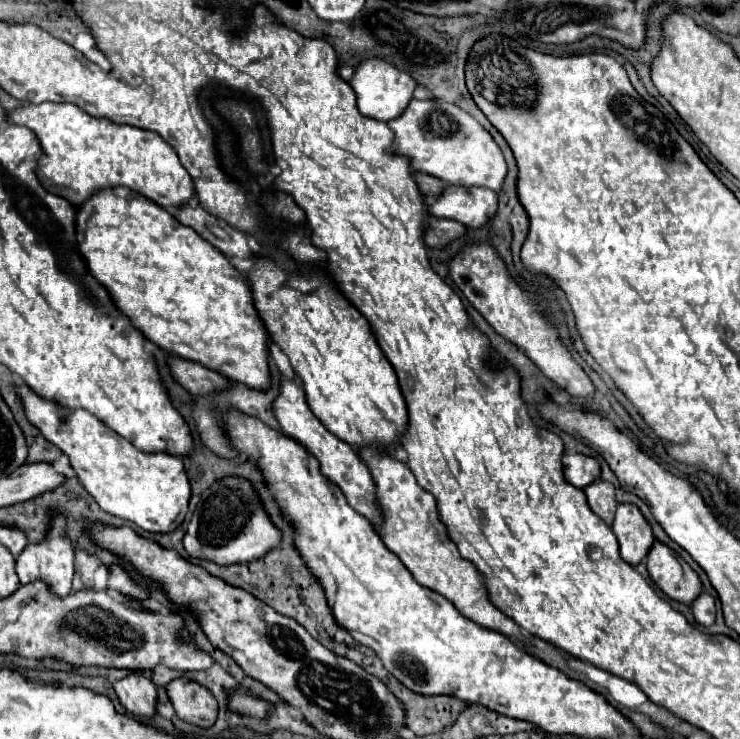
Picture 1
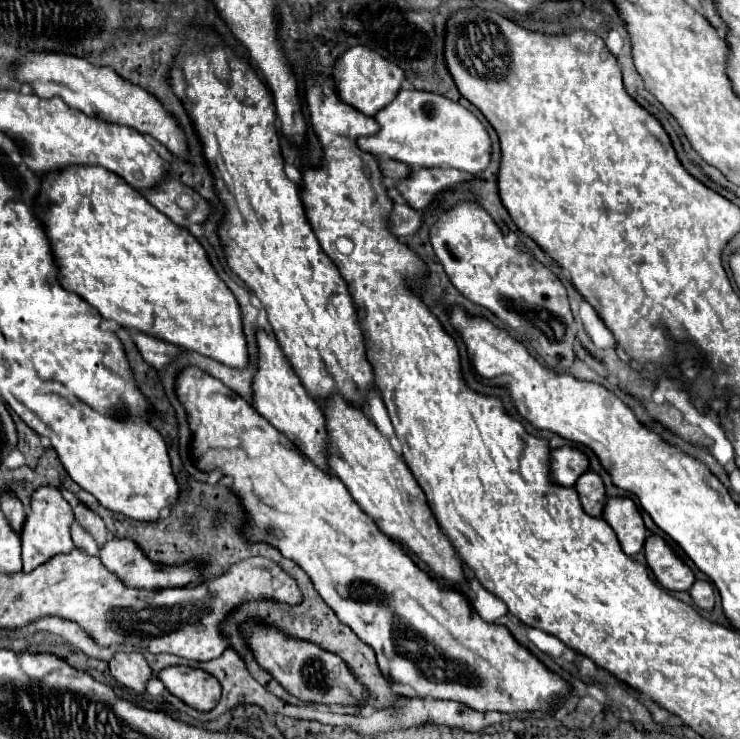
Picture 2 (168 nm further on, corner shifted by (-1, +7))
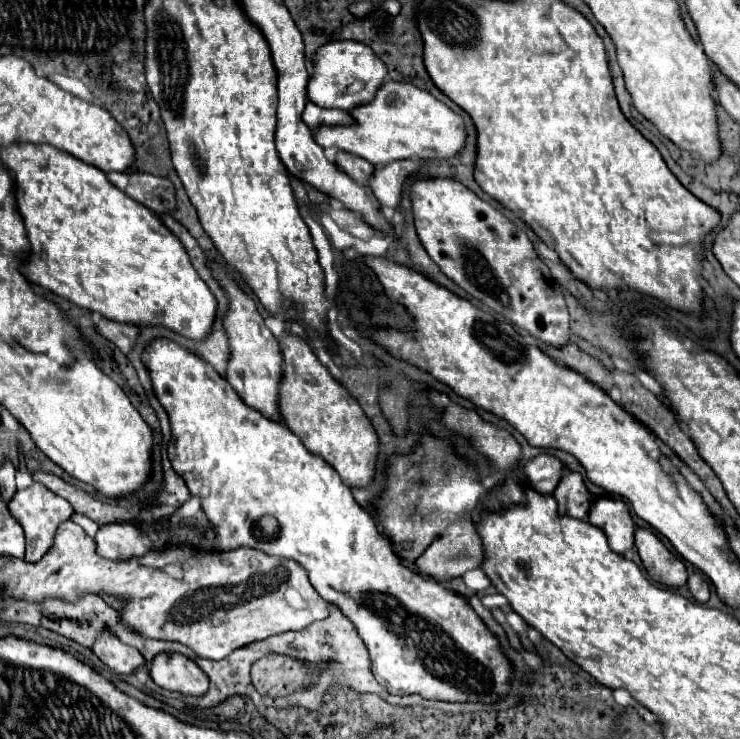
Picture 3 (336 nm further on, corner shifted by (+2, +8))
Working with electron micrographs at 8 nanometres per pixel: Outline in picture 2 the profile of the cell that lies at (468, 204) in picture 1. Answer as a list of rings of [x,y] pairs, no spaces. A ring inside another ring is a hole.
[[[430,167],[430,169],[412,169],[410,175],[402,181],[398,181],[396,189],[402,193],[406,203],[422,211],[430,205],[432,197],[448,187],[454,187],[458,183],[470,181],[470,173],[462,173],[460,169],[450,169],[450,167]]]

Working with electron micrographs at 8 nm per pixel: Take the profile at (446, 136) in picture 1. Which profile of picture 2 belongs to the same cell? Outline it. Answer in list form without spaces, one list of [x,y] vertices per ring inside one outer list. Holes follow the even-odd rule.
[[[402,89],[390,105],[374,115],[380,133],[360,137],[358,147],[376,157],[388,155],[410,169],[418,167],[454,167],[478,175],[490,163],[490,137],[484,125],[462,105],[428,91]]]

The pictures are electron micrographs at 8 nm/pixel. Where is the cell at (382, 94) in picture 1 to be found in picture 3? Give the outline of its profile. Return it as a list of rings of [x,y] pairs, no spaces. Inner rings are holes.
[[[341,40],[325,44],[317,50],[313,62],[313,76],[307,86],[307,96],[317,106],[351,110],[359,104],[369,104],[379,86],[387,80],[387,66],[371,52],[369,46],[355,40]]]

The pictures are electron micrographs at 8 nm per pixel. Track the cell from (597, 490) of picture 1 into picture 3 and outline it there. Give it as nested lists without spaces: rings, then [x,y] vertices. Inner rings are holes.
[[[577,472],[565,474],[561,478],[561,482],[557,484],[553,496],[557,498],[559,514],[567,512],[573,518],[587,520],[591,498],[589,498],[589,490],[587,490],[585,480],[583,480],[581,474],[577,474]]]

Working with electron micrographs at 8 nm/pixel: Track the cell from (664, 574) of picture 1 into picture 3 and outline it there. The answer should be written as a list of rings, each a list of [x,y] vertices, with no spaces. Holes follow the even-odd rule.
[[[639,528],[635,532],[635,546],[647,574],[655,582],[669,588],[679,588],[687,584],[685,564],[679,558],[675,558],[651,530]]]

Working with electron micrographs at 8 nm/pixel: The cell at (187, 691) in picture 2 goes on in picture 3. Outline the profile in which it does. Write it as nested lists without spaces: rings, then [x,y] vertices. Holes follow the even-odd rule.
[[[179,652],[157,654],[149,674],[157,686],[187,696],[203,696],[209,688],[209,676],[191,658]]]

